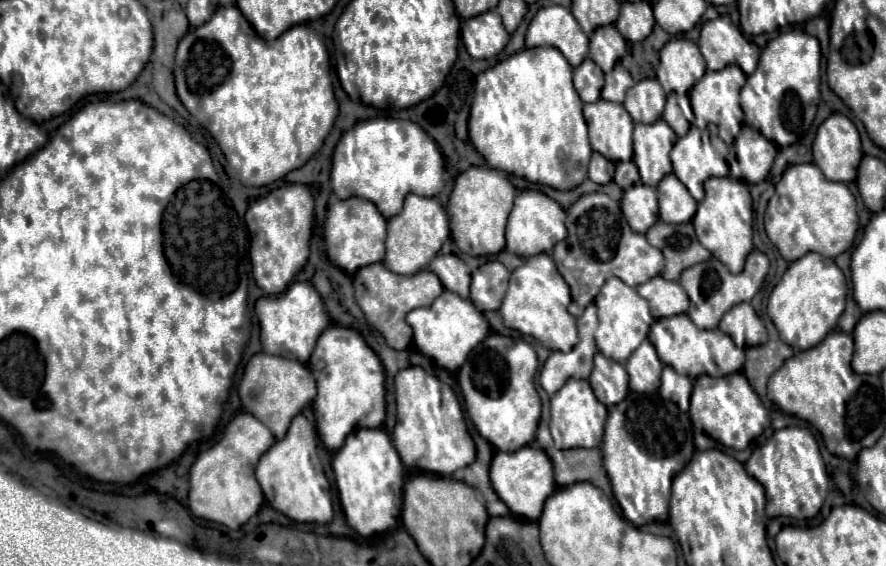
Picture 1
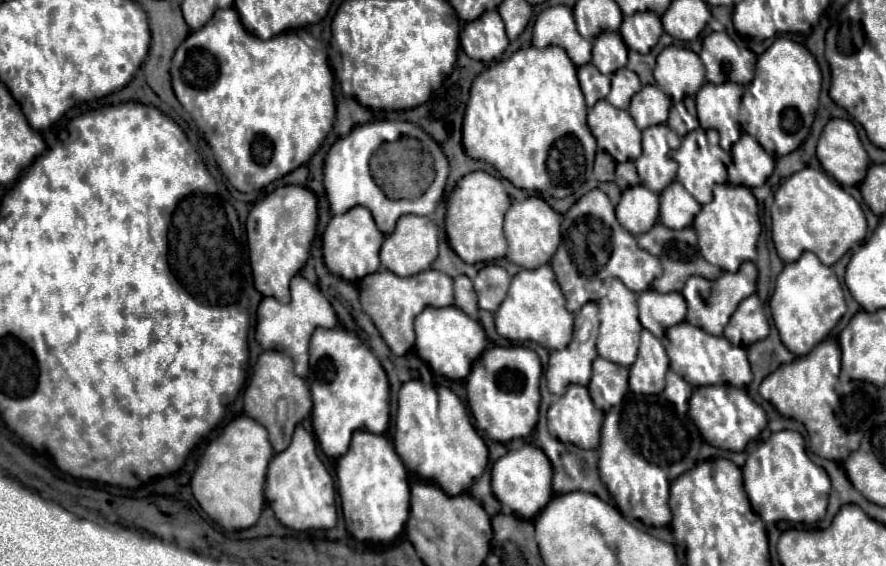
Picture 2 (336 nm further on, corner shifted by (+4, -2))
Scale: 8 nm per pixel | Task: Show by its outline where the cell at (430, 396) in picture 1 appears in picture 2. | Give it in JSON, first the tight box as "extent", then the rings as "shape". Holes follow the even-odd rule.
{"extent":[394,379,488,495],"shape":[[[412,379],[402,385],[398,395],[398,415],[396,415],[396,435],[394,435],[394,447],[400,459],[404,461],[404,467],[408,471],[414,471],[423,480],[430,479],[438,487],[442,487],[448,495],[460,495],[466,491],[466,487],[482,475],[486,463],[488,463],[488,449],[478,435],[473,425],[470,425],[466,407],[462,401],[448,389],[435,383],[424,383],[420,379]]]}

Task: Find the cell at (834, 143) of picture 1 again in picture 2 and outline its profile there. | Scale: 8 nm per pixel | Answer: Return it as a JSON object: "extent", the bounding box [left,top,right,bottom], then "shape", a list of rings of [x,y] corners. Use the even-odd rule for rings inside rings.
{"extent":[818,119,868,185],"shape":[[[830,119],[818,139],[818,161],[840,185],[858,185],[868,171],[868,155],[848,119]]]}

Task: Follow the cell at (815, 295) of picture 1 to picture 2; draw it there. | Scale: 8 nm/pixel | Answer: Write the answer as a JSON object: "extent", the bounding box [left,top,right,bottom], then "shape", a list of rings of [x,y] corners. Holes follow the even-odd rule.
{"extent":[770,251,846,355],"shape":[[[806,251],[798,261],[784,265],[770,297],[770,311],[782,343],[794,355],[806,355],[842,319],[842,315],[846,313],[846,303],[840,281],[832,267],[820,263],[814,253]]]}

